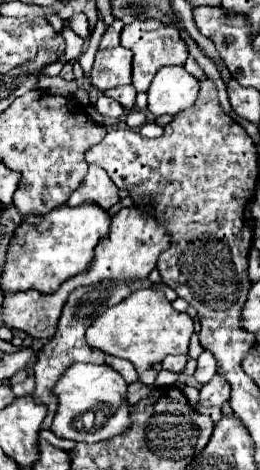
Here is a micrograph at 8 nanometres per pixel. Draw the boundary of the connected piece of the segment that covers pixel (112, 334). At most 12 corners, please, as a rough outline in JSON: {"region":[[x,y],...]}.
{"region":[[138,289],[88,329],[144,385],[154,363],[188,353],[194,321],[158,289]]}

